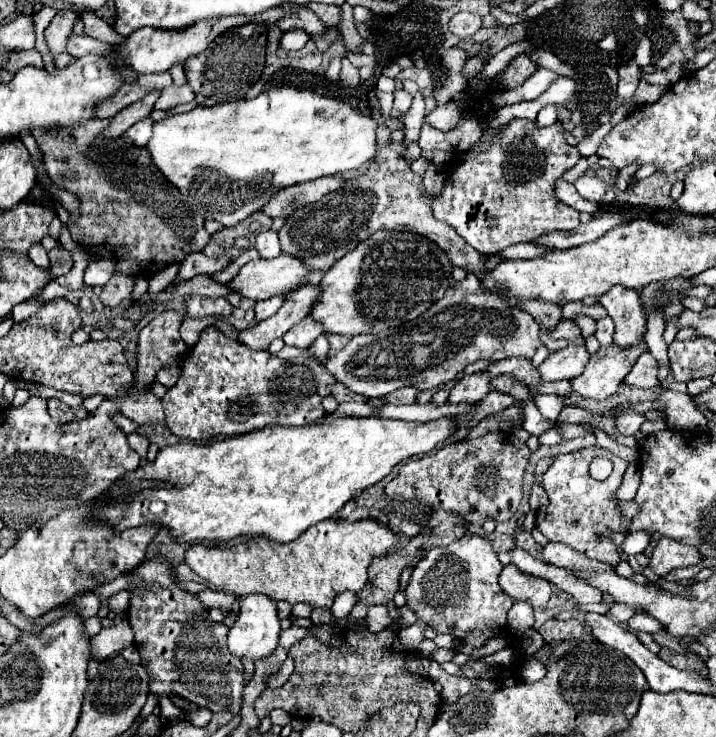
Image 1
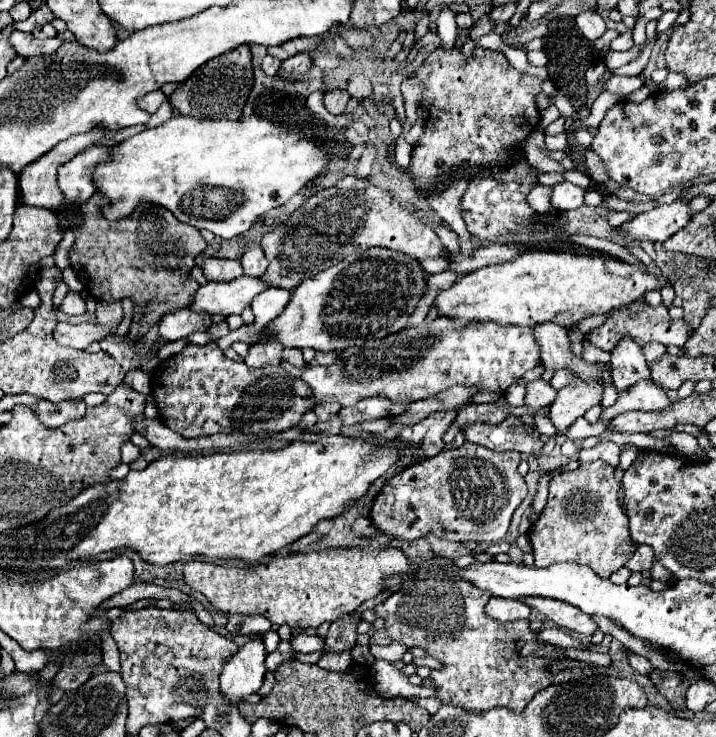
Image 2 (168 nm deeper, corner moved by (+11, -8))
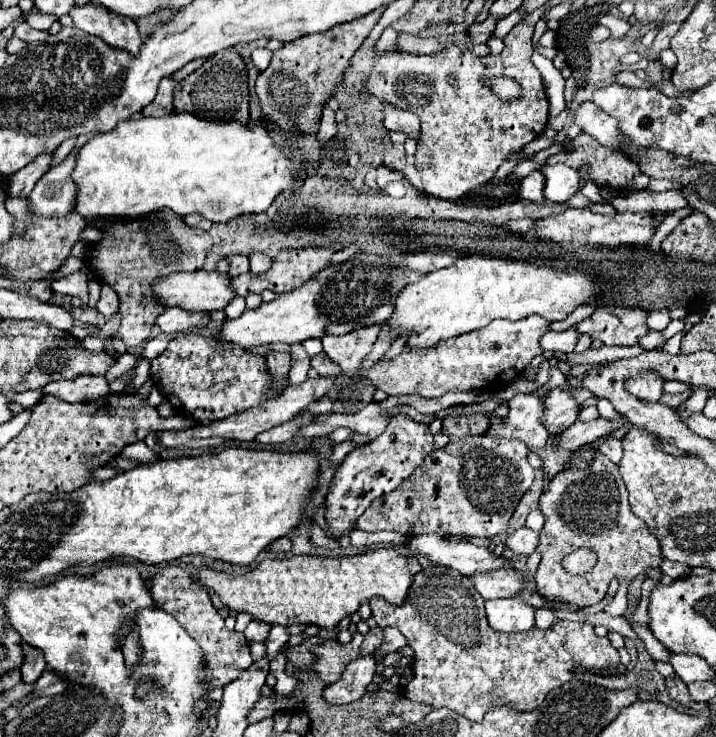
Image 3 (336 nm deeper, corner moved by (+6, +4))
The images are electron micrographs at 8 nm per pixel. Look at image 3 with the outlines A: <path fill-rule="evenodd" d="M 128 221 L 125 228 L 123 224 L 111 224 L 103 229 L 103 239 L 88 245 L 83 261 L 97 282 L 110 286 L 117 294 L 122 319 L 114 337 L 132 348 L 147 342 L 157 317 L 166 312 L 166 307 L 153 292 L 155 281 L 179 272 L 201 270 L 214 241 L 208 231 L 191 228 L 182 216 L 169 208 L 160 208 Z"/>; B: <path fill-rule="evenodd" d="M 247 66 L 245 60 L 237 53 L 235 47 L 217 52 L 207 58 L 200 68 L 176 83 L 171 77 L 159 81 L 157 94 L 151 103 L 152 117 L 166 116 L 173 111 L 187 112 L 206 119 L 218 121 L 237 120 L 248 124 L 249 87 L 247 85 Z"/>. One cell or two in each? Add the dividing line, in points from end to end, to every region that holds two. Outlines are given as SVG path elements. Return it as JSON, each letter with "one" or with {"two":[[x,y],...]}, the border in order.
{"A":"one","B":{"two":[[176,83],[172,89],[172,105],[174,110]]}}

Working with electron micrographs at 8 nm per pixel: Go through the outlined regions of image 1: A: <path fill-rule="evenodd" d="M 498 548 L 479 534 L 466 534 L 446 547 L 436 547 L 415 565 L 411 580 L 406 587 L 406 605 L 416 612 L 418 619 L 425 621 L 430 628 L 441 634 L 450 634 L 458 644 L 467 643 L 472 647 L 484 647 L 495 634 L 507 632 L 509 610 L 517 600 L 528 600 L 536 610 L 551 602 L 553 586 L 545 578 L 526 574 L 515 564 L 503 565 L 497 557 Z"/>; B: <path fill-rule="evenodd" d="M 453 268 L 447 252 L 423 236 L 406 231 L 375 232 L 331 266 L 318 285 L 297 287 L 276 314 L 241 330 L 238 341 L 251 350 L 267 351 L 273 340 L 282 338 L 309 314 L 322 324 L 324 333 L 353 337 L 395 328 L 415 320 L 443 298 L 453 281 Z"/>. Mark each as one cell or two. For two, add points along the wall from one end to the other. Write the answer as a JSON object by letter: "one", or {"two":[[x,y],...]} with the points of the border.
{"A":{"two":[[504,565],[497,577],[498,585],[516,600]]},"B":{"two":[[318,284],[320,292],[312,305],[310,313]]}}

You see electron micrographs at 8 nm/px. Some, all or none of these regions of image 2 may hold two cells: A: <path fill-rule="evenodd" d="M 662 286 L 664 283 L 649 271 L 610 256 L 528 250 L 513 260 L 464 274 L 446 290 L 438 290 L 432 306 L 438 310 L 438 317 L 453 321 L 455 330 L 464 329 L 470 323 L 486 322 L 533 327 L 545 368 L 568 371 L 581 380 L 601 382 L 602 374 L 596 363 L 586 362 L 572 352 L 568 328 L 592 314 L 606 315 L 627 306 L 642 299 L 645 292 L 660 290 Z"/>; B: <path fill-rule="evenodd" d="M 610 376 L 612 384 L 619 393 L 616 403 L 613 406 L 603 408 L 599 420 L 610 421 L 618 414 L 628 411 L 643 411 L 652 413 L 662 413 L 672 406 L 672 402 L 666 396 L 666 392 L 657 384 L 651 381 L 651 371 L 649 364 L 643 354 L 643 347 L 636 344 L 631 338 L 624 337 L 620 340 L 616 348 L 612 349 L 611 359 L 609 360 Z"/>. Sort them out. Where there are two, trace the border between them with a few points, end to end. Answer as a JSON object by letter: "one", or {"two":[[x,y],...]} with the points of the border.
{"A":{"two":[[533,327],[537,323],[553,321],[567,329]]},"B":{"two":[[650,380],[641,379],[627,390],[619,393]]}}

